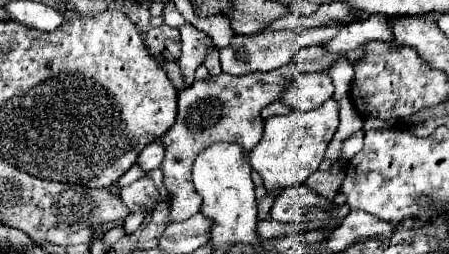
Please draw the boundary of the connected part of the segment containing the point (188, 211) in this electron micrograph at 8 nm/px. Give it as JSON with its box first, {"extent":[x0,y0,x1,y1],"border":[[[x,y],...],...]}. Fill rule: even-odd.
{"extent":[159,53,337,221],"border":[[[327,53],[317,61],[297,63],[291,61],[289,65],[269,71],[269,73],[247,73],[247,75],[217,75],[205,81],[195,81],[193,85],[185,87],[177,95],[177,119],[173,127],[159,137],[159,143],[165,147],[165,157],[161,163],[163,183],[169,191],[169,219],[171,221],[185,221],[187,217],[200,212],[202,198],[196,193],[191,183],[191,167],[195,157],[213,143],[237,143],[249,153],[263,135],[263,119],[261,109],[273,103],[281,87],[281,73],[307,73],[307,71],[327,71],[331,63],[337,59],[335,53]]]}

